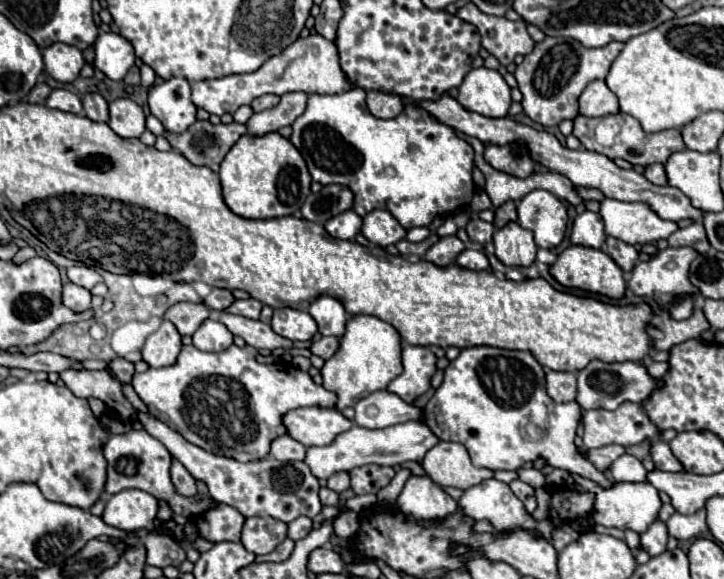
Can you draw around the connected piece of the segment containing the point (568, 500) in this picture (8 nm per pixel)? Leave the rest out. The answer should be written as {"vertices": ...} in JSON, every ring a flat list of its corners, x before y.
{"vertices":[[560,489,552,495,550,505,554,509,554,515,558,515,560,519,578,519,590,515,592,501,592,495,578,495,572,489]]}

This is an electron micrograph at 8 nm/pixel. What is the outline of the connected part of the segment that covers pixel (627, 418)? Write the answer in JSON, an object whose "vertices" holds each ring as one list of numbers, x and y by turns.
{"vertices":[[622,403,614,411,592,409,584,411,584,447,596,449,610,443,624,447,644,439,658,439,660,431,646,419,640,403]]}

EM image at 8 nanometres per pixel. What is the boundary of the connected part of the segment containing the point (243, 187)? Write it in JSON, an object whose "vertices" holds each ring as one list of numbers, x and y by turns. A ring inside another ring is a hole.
{"vertices":[[272,131,266,135,242,135,220,163,220,181,226,205,246,219,272,219,296,215,310,193,312,177,300,151,290,139]]}

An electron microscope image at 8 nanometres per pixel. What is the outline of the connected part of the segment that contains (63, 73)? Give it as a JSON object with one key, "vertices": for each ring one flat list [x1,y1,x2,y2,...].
{"vertices":[[52,43,44,47,42,57,46,73,62,83,72,83,80,75,80,69,86,63,82,59,82,51,66,43]]}

